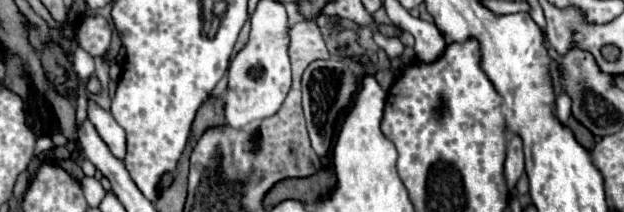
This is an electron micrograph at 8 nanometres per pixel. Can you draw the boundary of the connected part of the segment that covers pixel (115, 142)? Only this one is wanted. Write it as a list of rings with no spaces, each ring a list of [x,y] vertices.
[[[89,98],[89,120],[93,122],[93,126],[97,128],[99,136],[105,140],[105,144],[109,146],[111,154],[119,160],[125,158],[127,154],[127,140],[125,140],[125,130],[115,122],[115,118],[105,112],[103,108],[99,108],[99,104]]]

